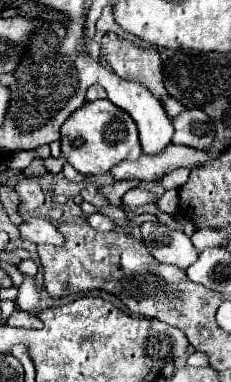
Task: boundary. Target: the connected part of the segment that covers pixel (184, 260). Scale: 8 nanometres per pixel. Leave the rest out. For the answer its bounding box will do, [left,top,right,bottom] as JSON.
[147,224,199,270]

